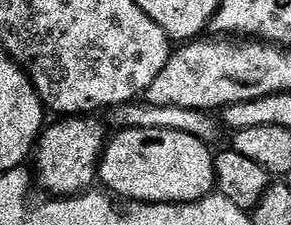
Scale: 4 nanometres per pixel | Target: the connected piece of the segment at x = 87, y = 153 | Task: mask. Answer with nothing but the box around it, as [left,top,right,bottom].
[35,116,107,198]

